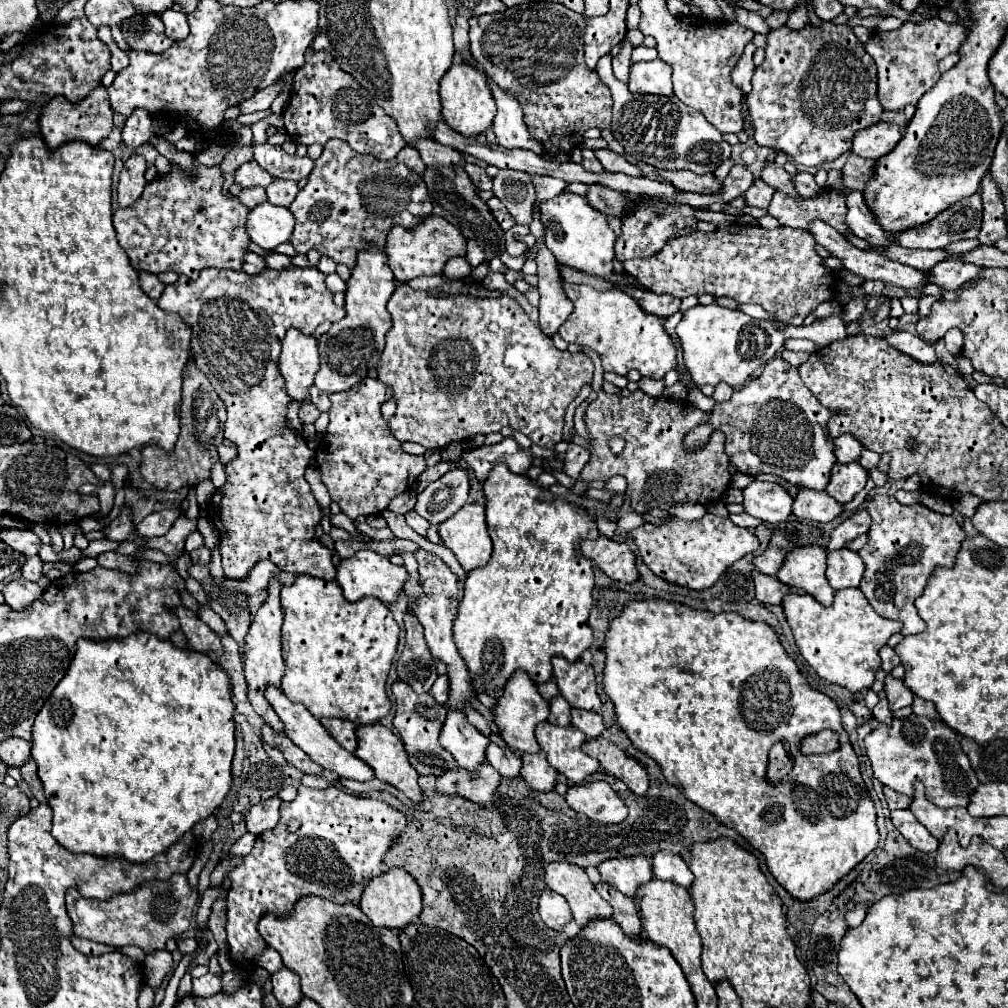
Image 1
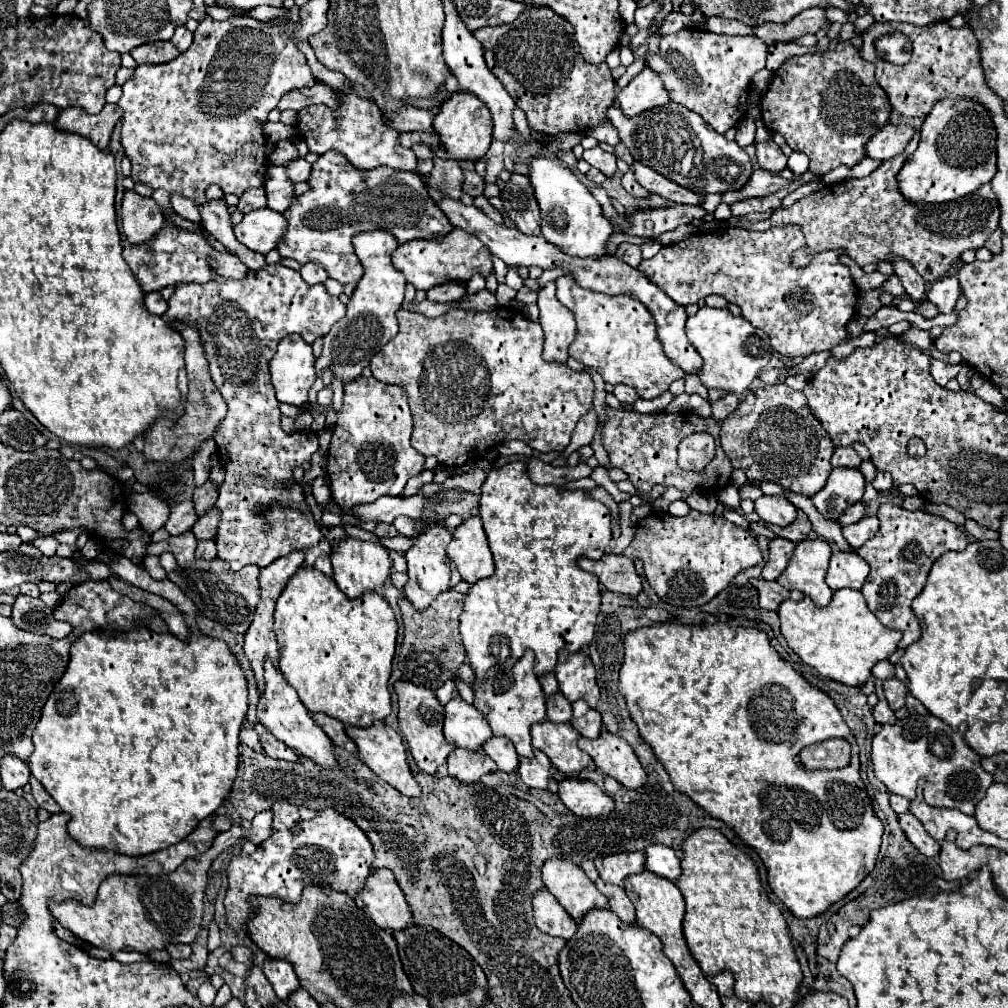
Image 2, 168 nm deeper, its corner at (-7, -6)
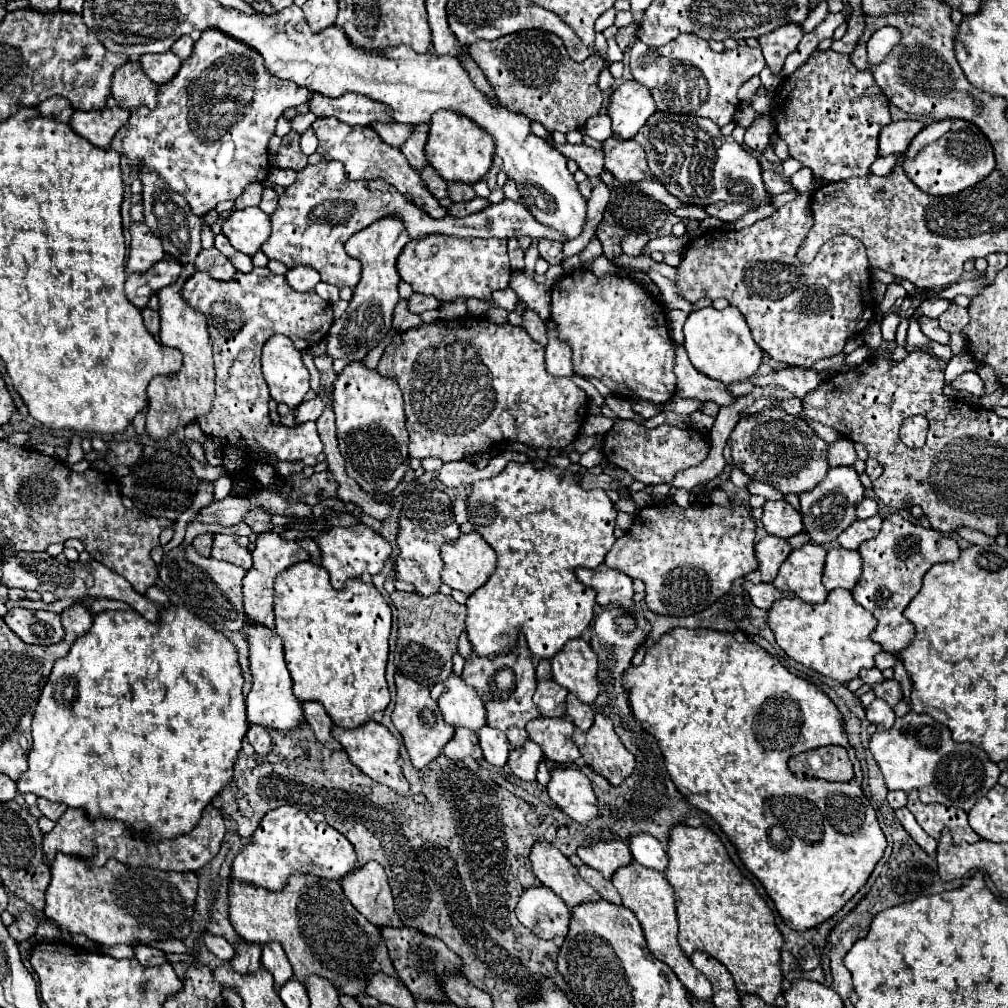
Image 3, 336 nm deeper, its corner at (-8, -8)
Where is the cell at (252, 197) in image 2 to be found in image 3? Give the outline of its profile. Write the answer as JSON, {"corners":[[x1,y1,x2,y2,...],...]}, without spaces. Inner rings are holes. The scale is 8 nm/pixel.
{"corners":[[254,182,250,186,246,186,246,190,242,192,242,196,238,196,234,200,236,208,250,208,250,206,258,206,260,204,260,196,262,196,262,184]]}

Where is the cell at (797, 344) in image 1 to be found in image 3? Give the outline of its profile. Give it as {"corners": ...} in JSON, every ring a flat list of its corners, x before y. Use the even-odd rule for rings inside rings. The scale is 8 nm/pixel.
{"corners":[[950,304,950,308,938,318,940,326,946,330,946,332,962,332,962,328,968,324,968,310,966,308,960,308,958,304]]}

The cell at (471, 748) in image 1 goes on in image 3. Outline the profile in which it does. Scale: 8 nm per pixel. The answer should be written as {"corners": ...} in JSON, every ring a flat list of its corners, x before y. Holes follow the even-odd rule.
{"corners":[[452,674,444,680,444,690,446,692,438,698,444,720,452,726,466,726,478,732,486,724,486,710,474,688,464,684,460,676]]}

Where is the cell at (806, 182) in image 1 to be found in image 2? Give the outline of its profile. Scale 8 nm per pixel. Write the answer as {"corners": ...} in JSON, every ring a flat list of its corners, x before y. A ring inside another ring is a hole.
{"corners":[[755,170,749,178,749,182,741,188,741,190,731,190,723,194,723,202,725,204,733,204,745,198,757,198,757,196,765,196,765,194,773,194,785,186,789,186,791,180,785,180,783,176,773,176,765,170]]}

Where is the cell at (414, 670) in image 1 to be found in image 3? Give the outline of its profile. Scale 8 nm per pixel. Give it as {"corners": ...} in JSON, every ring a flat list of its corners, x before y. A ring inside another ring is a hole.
{"corners":[[396,590,390,594,390,600,398,610,398,644,394,652,398,672,412,676,416,682,430,688,444,682,452,672,452,654,458,650,458,636,464,630,466,608,444,594,418,596]]}

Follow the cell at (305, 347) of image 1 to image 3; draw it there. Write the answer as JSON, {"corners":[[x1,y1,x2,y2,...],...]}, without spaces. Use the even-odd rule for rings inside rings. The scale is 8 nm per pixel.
{"corners":[[282,334,266,340,262,348,262,374,272,400,284,402,292,410,310,390,310,374,302,364,300,352,294,348,292,340]]}

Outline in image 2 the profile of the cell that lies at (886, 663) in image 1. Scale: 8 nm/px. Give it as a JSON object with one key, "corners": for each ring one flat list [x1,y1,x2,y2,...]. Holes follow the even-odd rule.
{"corners":[[881,660,879,664,873,666,873,676,879,680,887,680,895,676,895,666,889,660]]}

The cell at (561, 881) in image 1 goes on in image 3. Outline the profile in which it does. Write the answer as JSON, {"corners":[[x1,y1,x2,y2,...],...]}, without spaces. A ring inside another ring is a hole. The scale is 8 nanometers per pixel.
{"corners":[[536,842,530,850,530,864,534,876,550,890,554,890,568,908,578,906,582,900,600,900,598,892,586,884,578,868,550,842]]}

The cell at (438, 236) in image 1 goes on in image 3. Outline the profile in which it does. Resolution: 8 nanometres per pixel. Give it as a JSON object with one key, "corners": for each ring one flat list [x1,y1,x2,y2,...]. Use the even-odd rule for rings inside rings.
{"corners":[[446,234,422,236,422,240,410,240,398,258,398,274,412,286,414,292,434,296,442,302,474,296,478,300,490,300,494,290,508,288,510,260,506,240,498,238,456,238]]}

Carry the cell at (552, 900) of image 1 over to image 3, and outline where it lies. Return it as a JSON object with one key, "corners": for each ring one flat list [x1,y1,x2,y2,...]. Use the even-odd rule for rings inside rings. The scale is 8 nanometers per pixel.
{"corners":[[546,886,528,888,516,904,516,916,538,938,552,940,568,934,570,910,562,898]]}

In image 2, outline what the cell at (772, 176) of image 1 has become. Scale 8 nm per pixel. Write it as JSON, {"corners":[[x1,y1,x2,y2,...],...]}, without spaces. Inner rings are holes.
{"corners":[[773,140,765,144,755,144,755,146,757,146,759,166,771,174,781,174,781,170,787,166,787,156,779,150,779,146]]}

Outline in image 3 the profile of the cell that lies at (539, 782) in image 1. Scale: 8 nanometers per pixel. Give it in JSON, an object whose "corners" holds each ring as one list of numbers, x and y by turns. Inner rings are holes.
{"corners":[[526,740,526,744,522,744,522,748,514,748,510,752,508,766,518,778,534,782,536,780,536,766,538,766,542,756,544,754,542,754,540,746,532,740]]}

